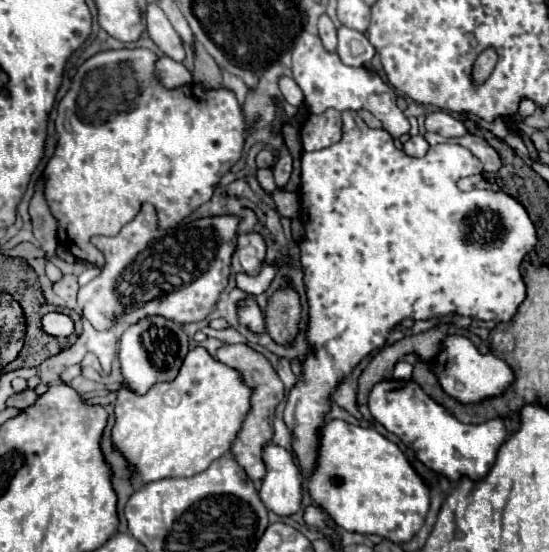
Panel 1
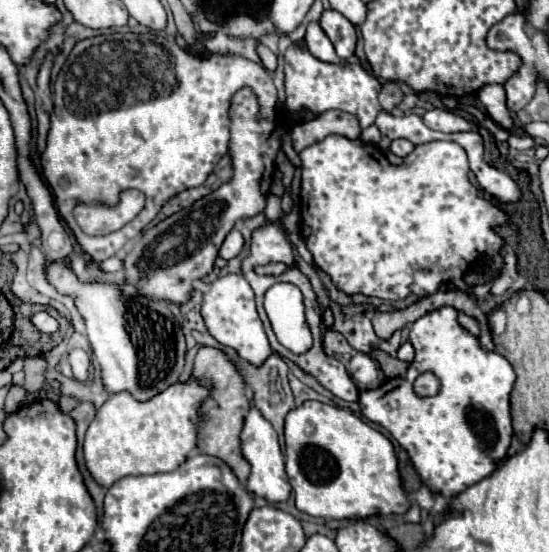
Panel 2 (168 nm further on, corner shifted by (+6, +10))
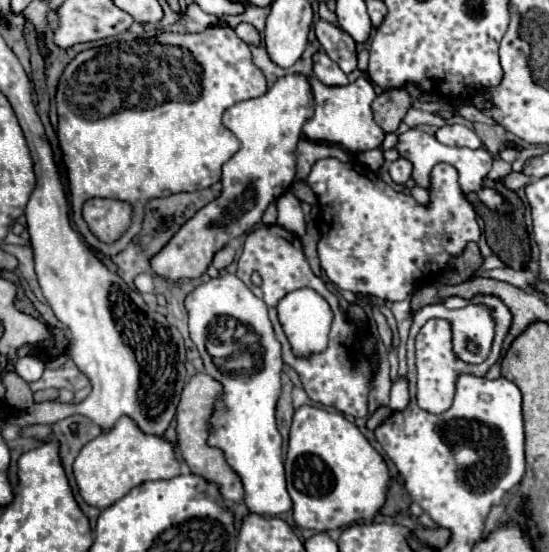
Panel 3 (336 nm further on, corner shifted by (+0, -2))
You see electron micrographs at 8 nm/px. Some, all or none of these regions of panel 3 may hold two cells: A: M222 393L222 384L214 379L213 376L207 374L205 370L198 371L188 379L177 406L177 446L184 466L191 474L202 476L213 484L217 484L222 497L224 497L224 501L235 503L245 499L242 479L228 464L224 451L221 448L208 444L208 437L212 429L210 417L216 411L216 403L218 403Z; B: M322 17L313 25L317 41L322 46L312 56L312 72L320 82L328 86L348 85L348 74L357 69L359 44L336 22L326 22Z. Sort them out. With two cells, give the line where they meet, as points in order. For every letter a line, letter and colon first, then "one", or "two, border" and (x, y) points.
A: one
B: two, border (321, 50), (334, 62), (346, 75)

